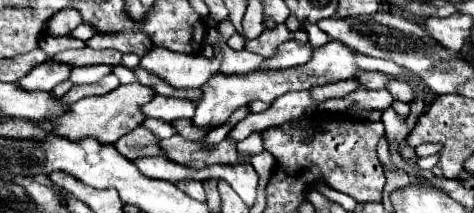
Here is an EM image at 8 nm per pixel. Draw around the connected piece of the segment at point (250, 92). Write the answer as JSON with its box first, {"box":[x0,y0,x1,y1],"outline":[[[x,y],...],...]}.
{"box":[193,40,359,130],"outline":[[[329,40],[327,44],[317,48],[315,56],[303,66],[293,66],[293,68],[283,68],[283,70],[259,70],[259,72],[247,74],[243,78],[215,74],[207,80],[207,84],[203,84],[203,100],[197,104],[197,110],[193,116],[193,126],[199,126],[201,130],[211,130],[211,128],[225,124],[235,110],[239,110],[241,106],[245,106],[253,100],[271,104],[277,96],[291,92],[291,90],[309,90],[313,86],[347,80],[359,72],[355,56],[357,56],[355,50],[351,50],[343,42]]]}

